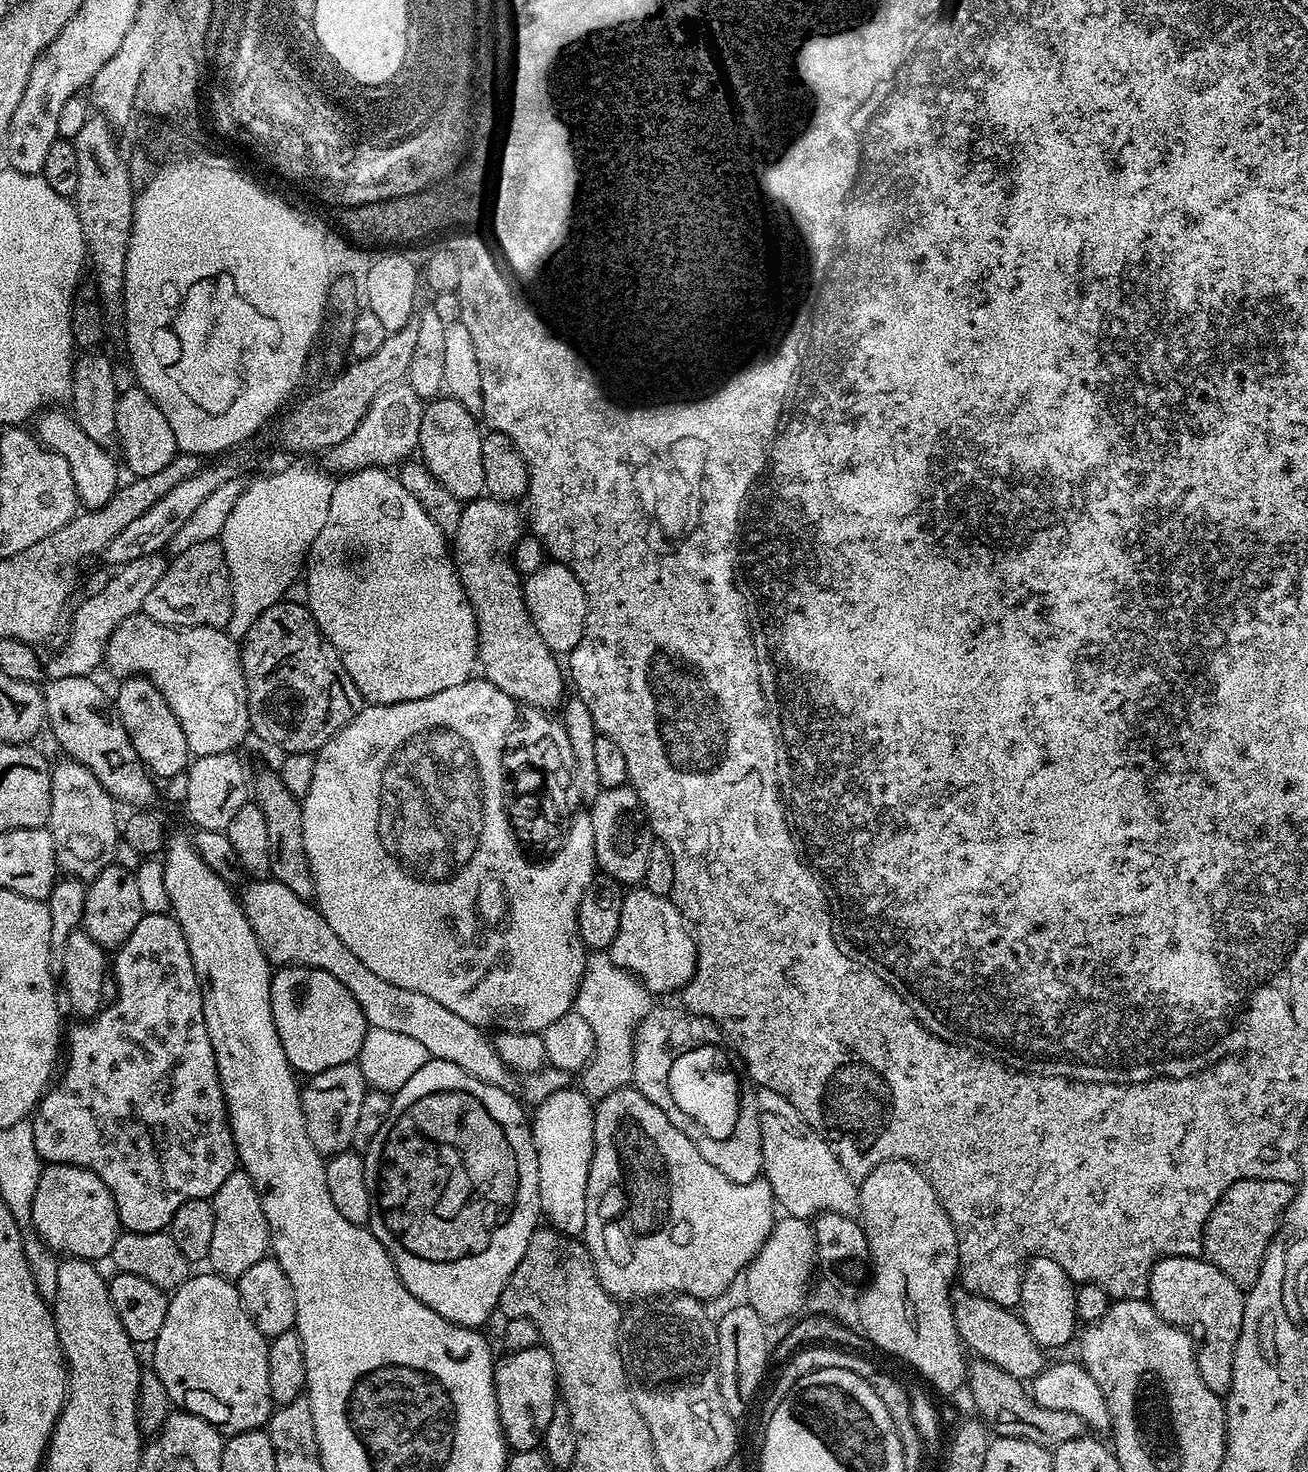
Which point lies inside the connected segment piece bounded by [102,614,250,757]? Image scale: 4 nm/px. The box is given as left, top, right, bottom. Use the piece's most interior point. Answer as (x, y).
(198, 671)

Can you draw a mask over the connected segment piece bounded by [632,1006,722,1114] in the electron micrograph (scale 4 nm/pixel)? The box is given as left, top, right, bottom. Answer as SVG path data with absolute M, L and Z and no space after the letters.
M653 1007L646 1018L642 1018L632 1037L632 1084L651 1104L658 1106L658 1110L669 1114L676 1110L674 1098L670 1094L670 1066L674 1066L674 1062L690 1050L716 1046L722 1040L720 1027L713 1020L696 1016L687 1007L679 1007Z

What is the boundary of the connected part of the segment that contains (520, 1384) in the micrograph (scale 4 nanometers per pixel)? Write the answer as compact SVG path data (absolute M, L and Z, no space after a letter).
M543 1346L522 1349L504 1356L505 1360L495 1365L496 1405L500 1415L500 1424L504 1427L504 1439L509 1449L518 1452L530 1452L541 1447L544 1431L550 1422L551 1412L558 1403L558 1381L552 1353Z

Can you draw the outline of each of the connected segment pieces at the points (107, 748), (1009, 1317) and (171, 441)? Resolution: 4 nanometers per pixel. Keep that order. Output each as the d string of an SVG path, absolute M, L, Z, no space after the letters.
M89 675L55 678L48 688L45 687L45 719L48 730L51 730L57 744L65 751L63 753L69 759L88 767L113 799L124 800L140 808L151 805L148 803L154 798L153 777L138 758L120 716L117 715L115 707L110 705L109 697L107 700L105 692L93 680Z
M961 1291L955 1297L952 1309L956 1315L956 1328L960 1331L961 1341L969 1349L972 1347L979 1359L997 1364L1002 1370L1025 1382L1031 1381L1032 1377L1044 1371L1045 1353L1015 1311L966 1291Z
M131 386L116 397L114 422L116 423L116 439L118 449L124 455L133 477L155 474L165 469L178 453L174 430L170 430L170 422L166 422L166 414L139 386Z

